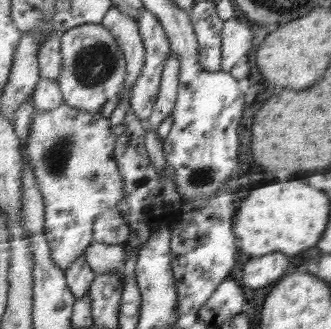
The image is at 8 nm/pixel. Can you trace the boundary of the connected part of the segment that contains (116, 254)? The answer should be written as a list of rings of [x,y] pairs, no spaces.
[[[92,241],[84,251],[86,262],[92,271],[98,273],[116,273],[122,282],[124,277],[124,261],[126,261],[126,250],[124,244],[106,244],[104,242]]]

